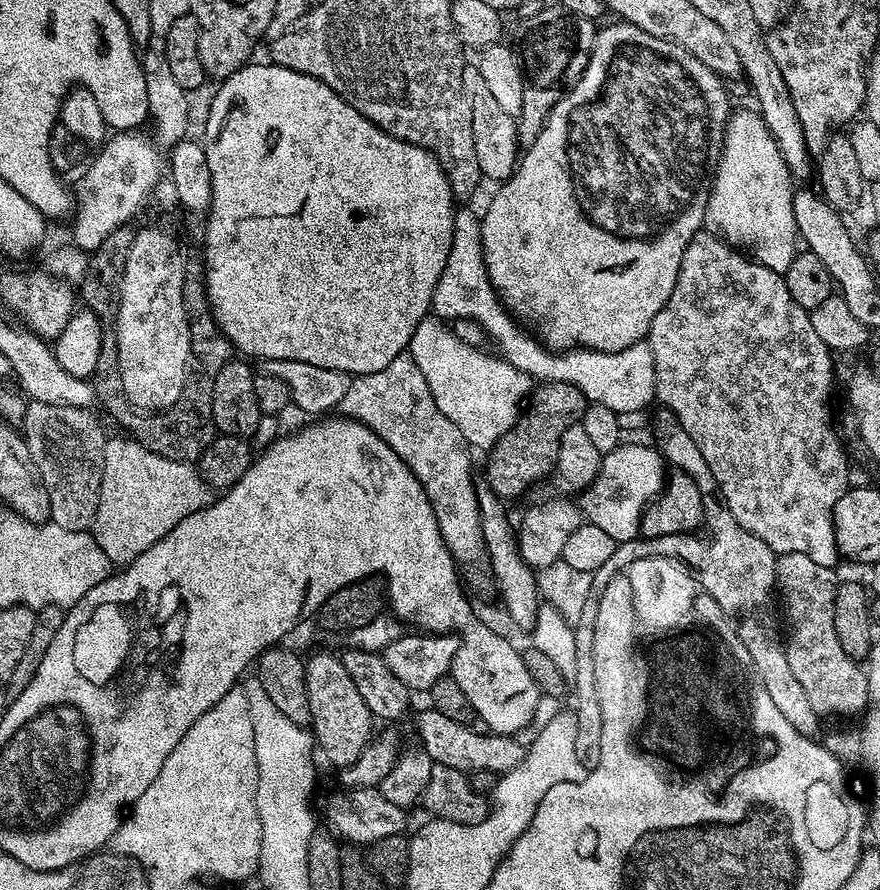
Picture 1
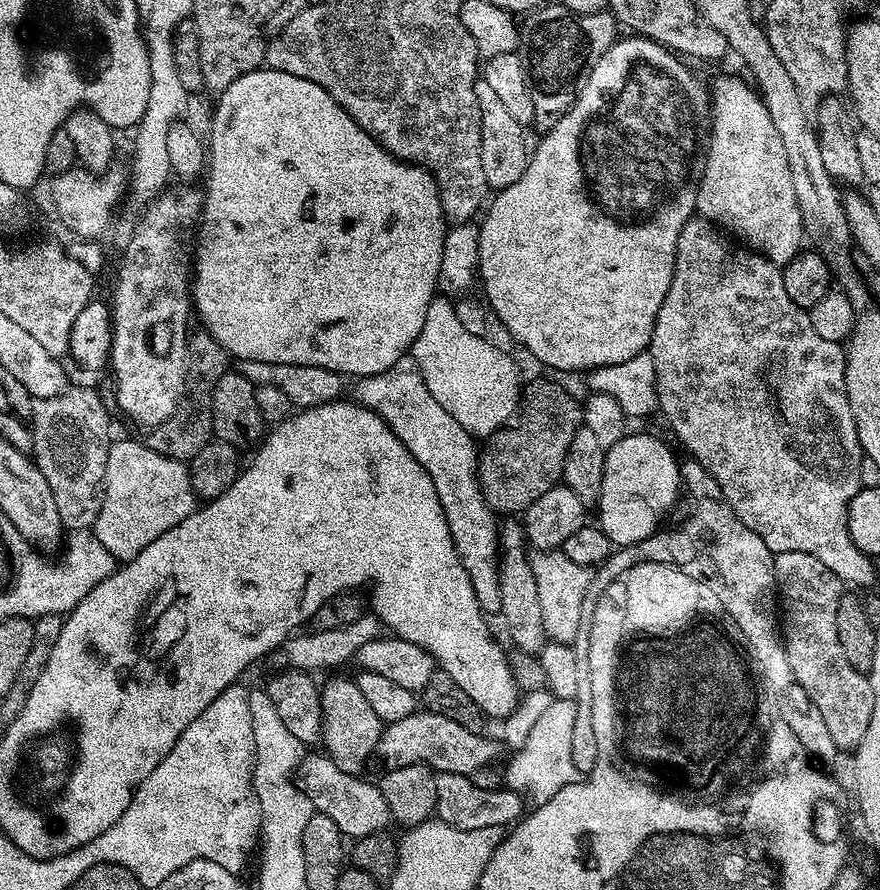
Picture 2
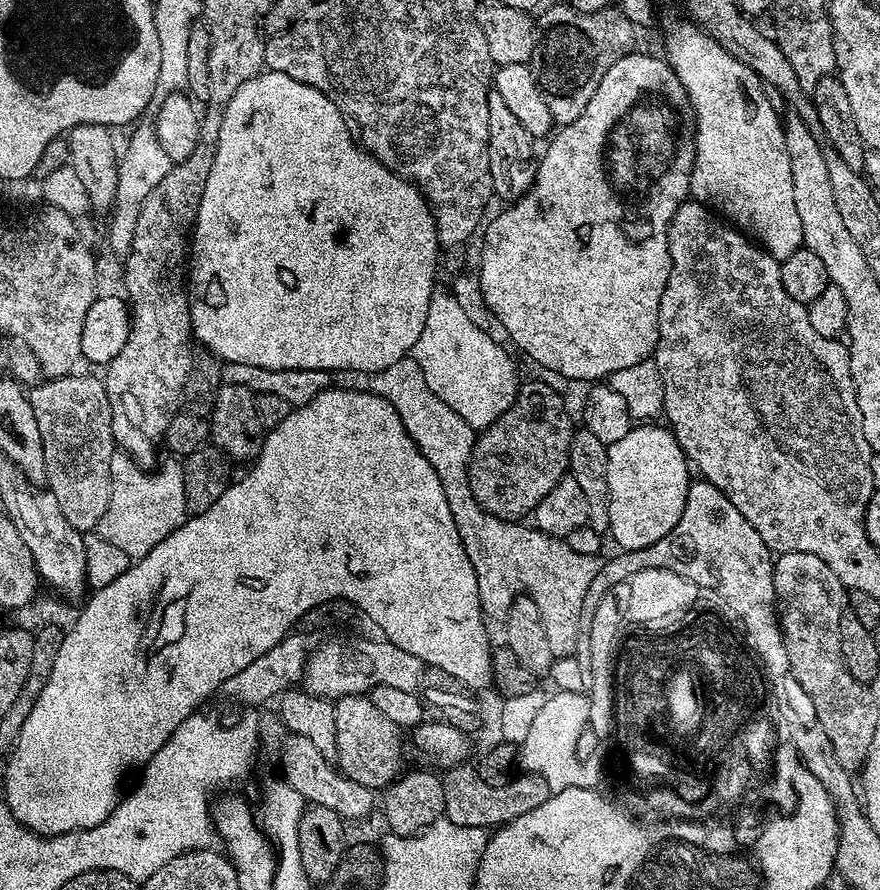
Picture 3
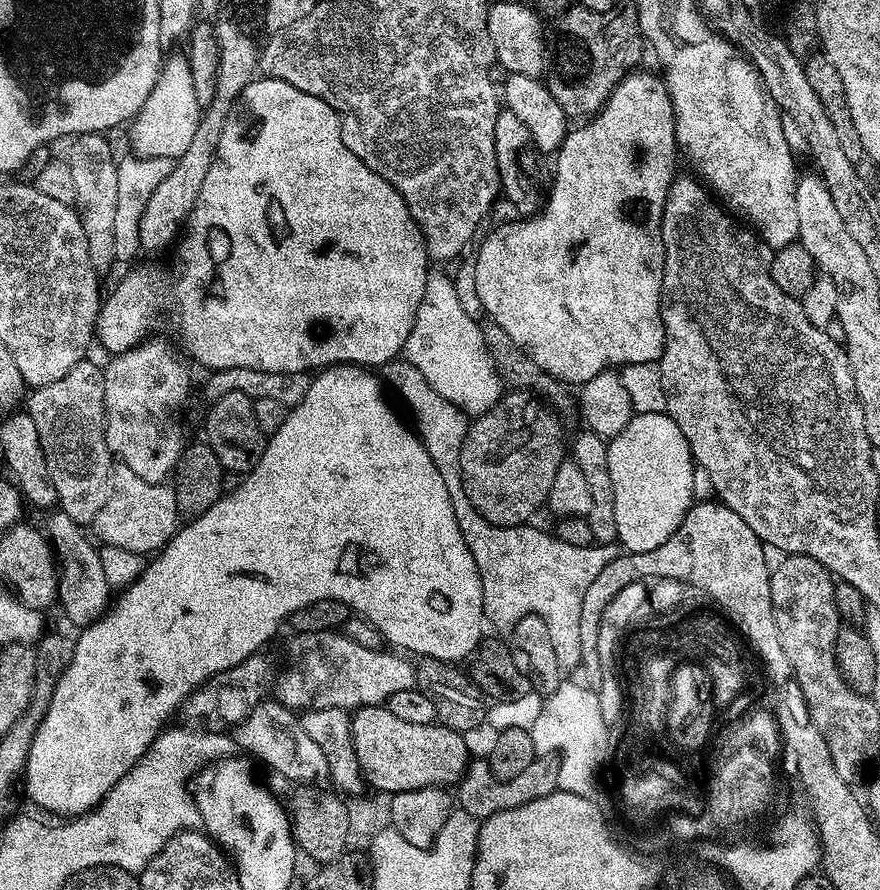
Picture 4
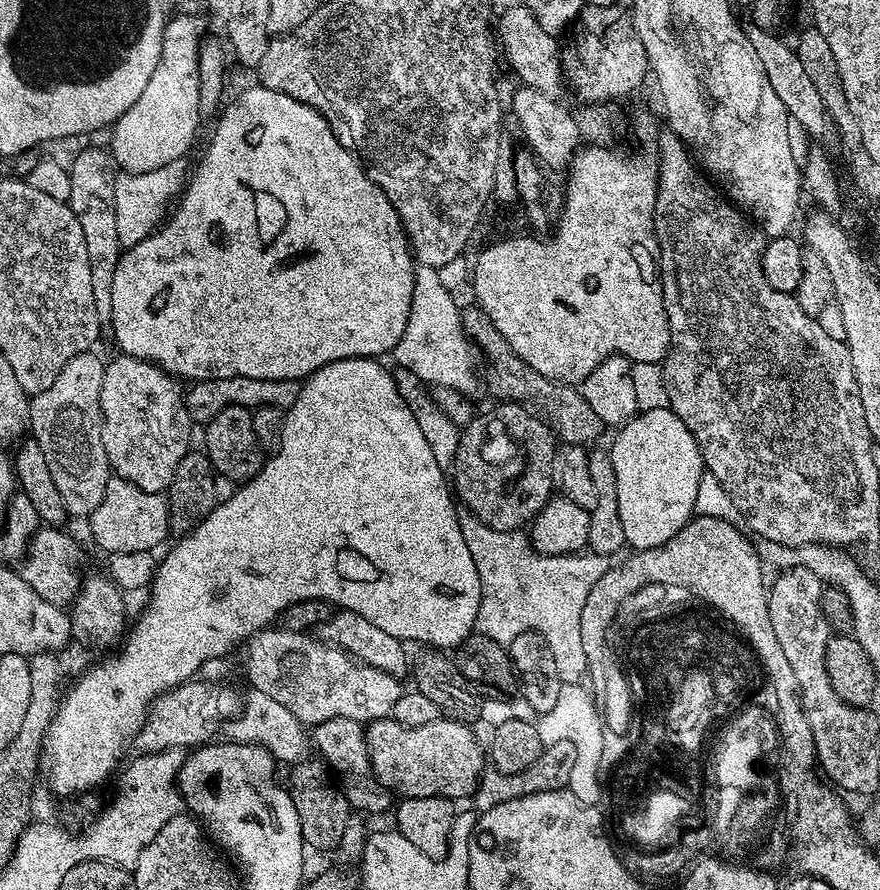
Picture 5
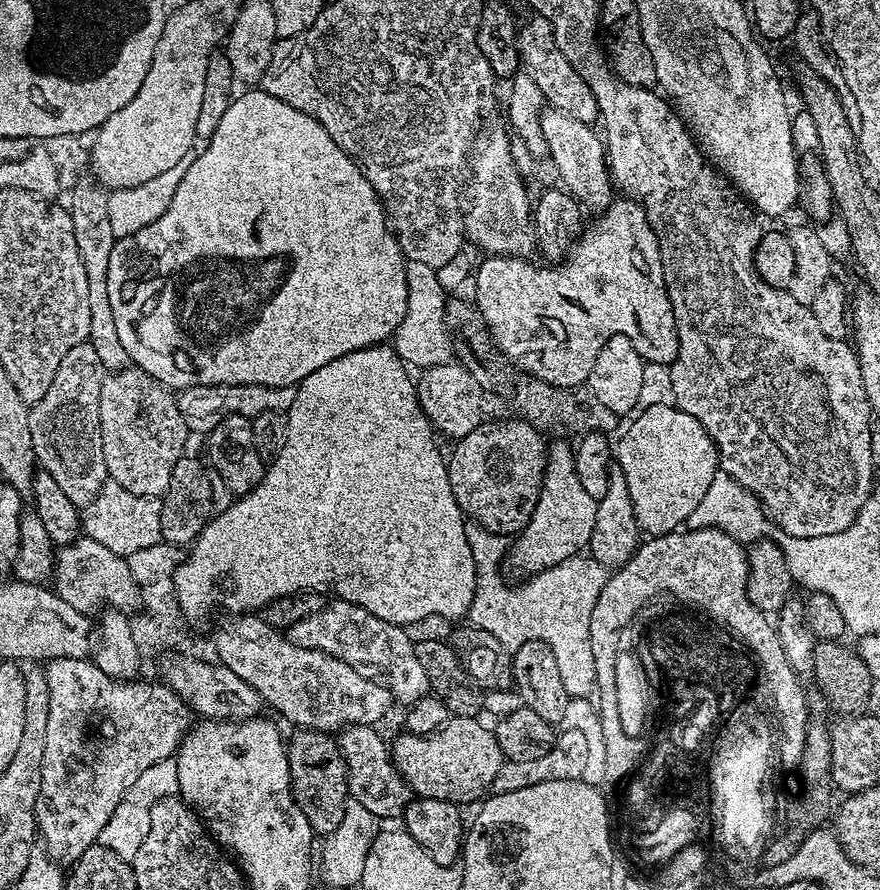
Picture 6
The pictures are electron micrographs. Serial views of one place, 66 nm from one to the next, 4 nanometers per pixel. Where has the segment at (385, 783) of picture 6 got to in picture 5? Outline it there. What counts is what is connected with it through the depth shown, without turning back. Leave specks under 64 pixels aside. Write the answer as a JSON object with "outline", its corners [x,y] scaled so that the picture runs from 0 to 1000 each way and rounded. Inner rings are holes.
{"outline":[[[375,807],[375,811],[358,815],[352,822],[352,831],[373,860],[376,871],[384,874],[391,896],[406,913],[436,912],[447,907],[448,894],[423,871],[423,857],[418,851],[418,828],[410,810],[398,807]]]}

